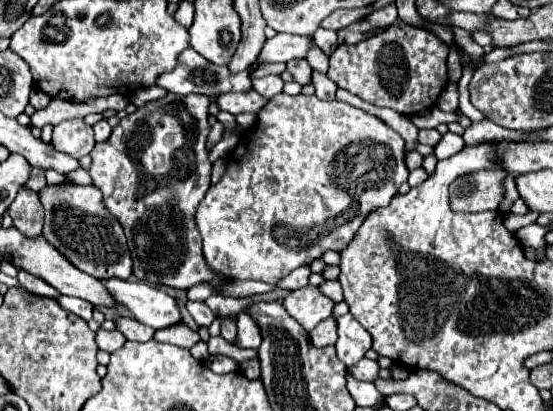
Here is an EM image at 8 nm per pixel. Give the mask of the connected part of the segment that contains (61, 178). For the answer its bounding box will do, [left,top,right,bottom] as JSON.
[45,169,73,185]

